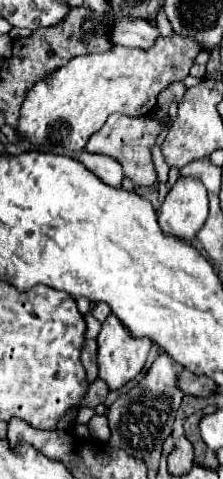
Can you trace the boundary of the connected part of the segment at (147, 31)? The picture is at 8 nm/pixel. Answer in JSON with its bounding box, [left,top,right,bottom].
[111,19,159,49]

